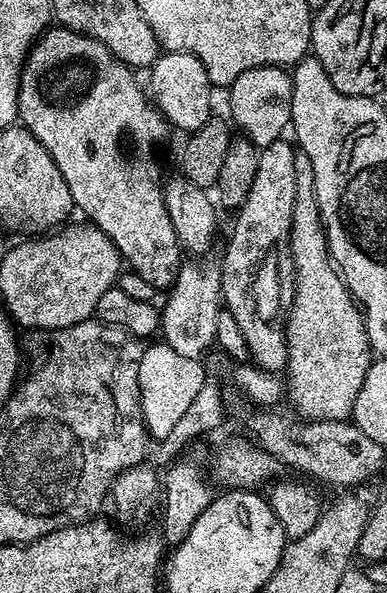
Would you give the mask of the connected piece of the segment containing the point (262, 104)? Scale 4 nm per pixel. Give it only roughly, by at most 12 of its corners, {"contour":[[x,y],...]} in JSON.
{"contour":[[246,69],[227,92],[230,119],[256,148],[292,122],[292,76]]}

